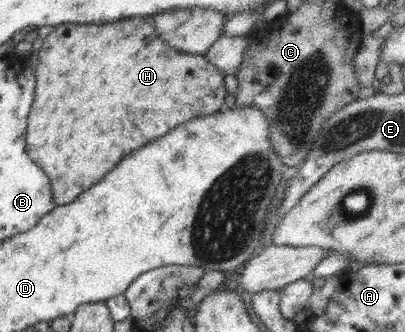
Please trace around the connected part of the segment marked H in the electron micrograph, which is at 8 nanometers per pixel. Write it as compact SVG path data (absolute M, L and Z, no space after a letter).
M123 18L110 24L61 24L54 27L50 35L46 37L42 47L38 51L38 66L35 75L35 97L32 111L28 115L28 127L26 128L26 153L36 165L48 176L53 187L54 205L72 204L76 197L83 191L90 189L92 185L99 182L116 163L120 163L122 155L128 155L136 147L147 144L155 139L160 139L162 135L168 133L170 129L186 121L192 121L200 116L212 115L218 113L225 107L227 93L225 91L225 73L212 65L204 55L181 52L174 49L167 42L162 41L156 29L152 26L148 18Z

